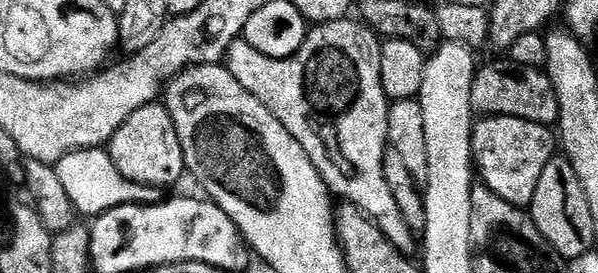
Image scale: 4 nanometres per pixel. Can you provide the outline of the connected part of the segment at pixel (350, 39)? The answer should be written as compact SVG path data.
M350 17L342 18L336 22L321 22L312 25L307 31L307 38L301 44L299 51L291 58L270 58L249 45L249 43L242 40L232 42L230 48L227 49L225 55L225 67L227 71L235 77L237 84L241 88L248 90L249 93L259 100L263 107L265 107L270 114L272 114L278 122L280 122L289 132L289 136L293 136L293 140L297 144L301 144L301 148L305 152L305 156L313 164L313 168L319 173L323 183L327 185L328 191L336 199L342 200L346 205L356 206L362 214L364 214L370 222L377 227L384 237L387 238L389 244L397 249L404 256L410 255L410 250L417 246L416 235L409 228L409 224L405 220L403 213L397 208L397 200L393 200L393 192L389 188L389 184L385 180L385 172L383 171L383 157L389 152L387 136L386 136L386 122L387 112L389 107L389 100L384 97L383 89L379 83L379 47L381 45L380 39L377 37L375 31L370 30L368 26L363 25L362 21L354 20L351 22Z

